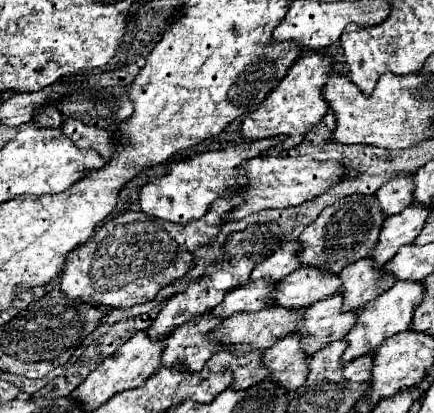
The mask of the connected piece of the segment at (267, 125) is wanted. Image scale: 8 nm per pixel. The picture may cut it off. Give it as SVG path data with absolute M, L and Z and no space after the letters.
M308 52L304 58L294 62L288 74L280 80L278 88L266 96L266 100L252 112L240 126L240 134L250 140L282 136L288 144L300 144L304 134L318 124L328 112L328 104L322 98L322 86L332 72L332 60L328 56L320 56L316 52Z

